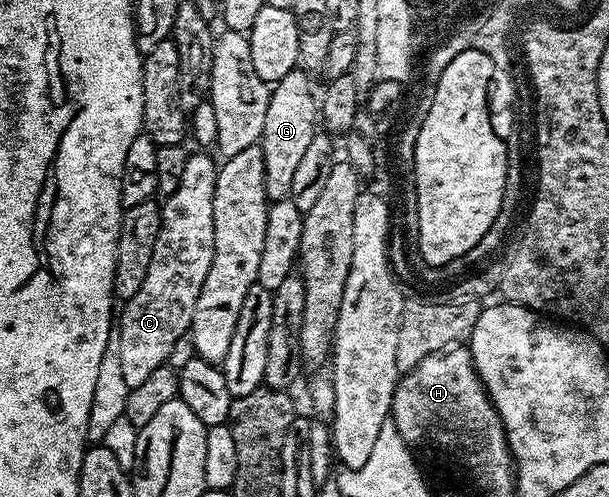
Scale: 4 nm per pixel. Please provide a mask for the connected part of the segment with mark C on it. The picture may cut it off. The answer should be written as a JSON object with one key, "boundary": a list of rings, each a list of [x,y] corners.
{"boundary":[[[209,153],[190,154],[187,166],[183,169],[183,177],[179,181],[179,189],[175,193],[164,196],[161,203],[161,228],[159,237],[155,237],[155,249],[151,253],[151,265],[147,268],[147,278],[139,288],[135,297],[124,300],[119,311],[119,322],[116,331],[119,333],[119,362],[123,364],[123,381],[127,385],[143,385],[155,369],[166,366],[169,355],[179,337],[187,334],[193,323],[195,301],[199,301],[199,293],[203,289],[203,281],[207,281],[207,269],[211,269],[211,257],[215,249],[215,221],[213,220],[213,202],[215,201],[215,181],[217,180],[218,160],[213,160]]]}

